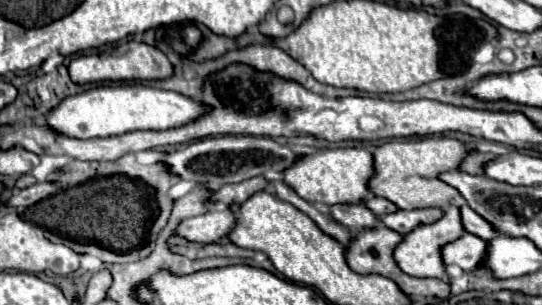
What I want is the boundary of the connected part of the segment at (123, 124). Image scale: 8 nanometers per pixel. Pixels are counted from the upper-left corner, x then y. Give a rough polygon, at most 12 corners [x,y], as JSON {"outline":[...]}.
{"outline":[[146,85],[62,99],[46,125],[66,137],[164,131],[208,105]]}

